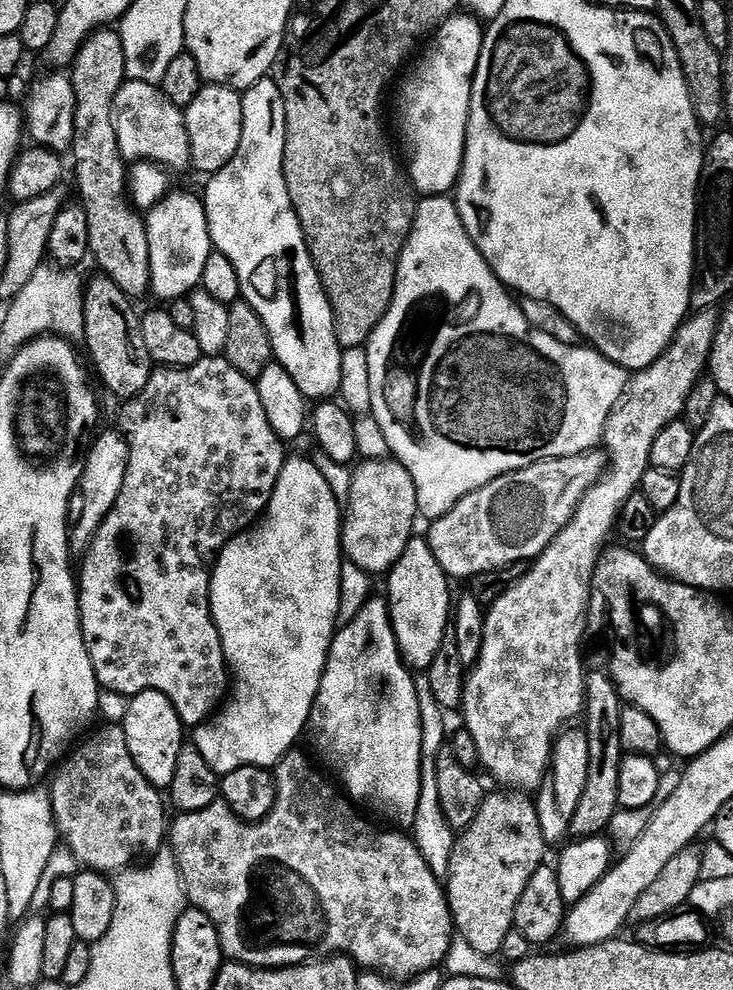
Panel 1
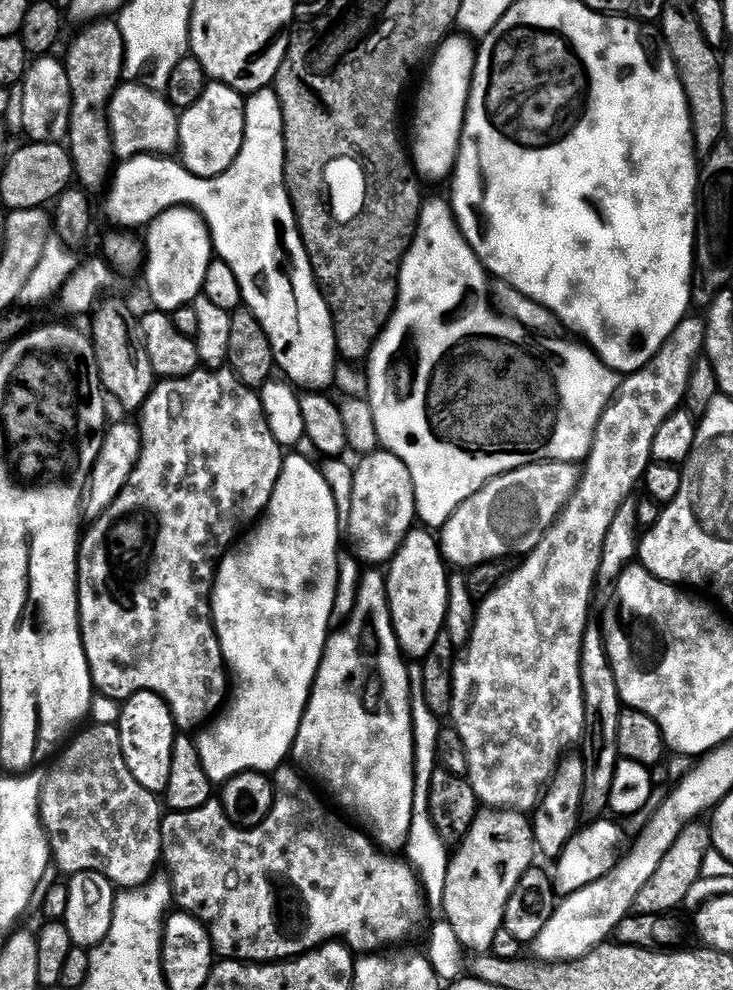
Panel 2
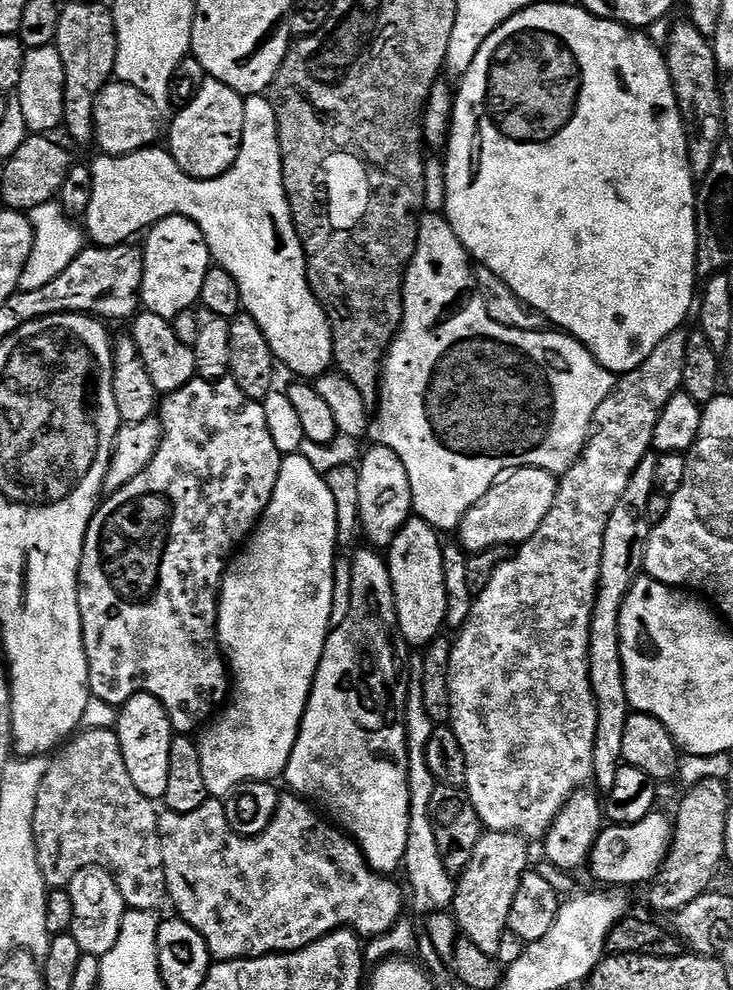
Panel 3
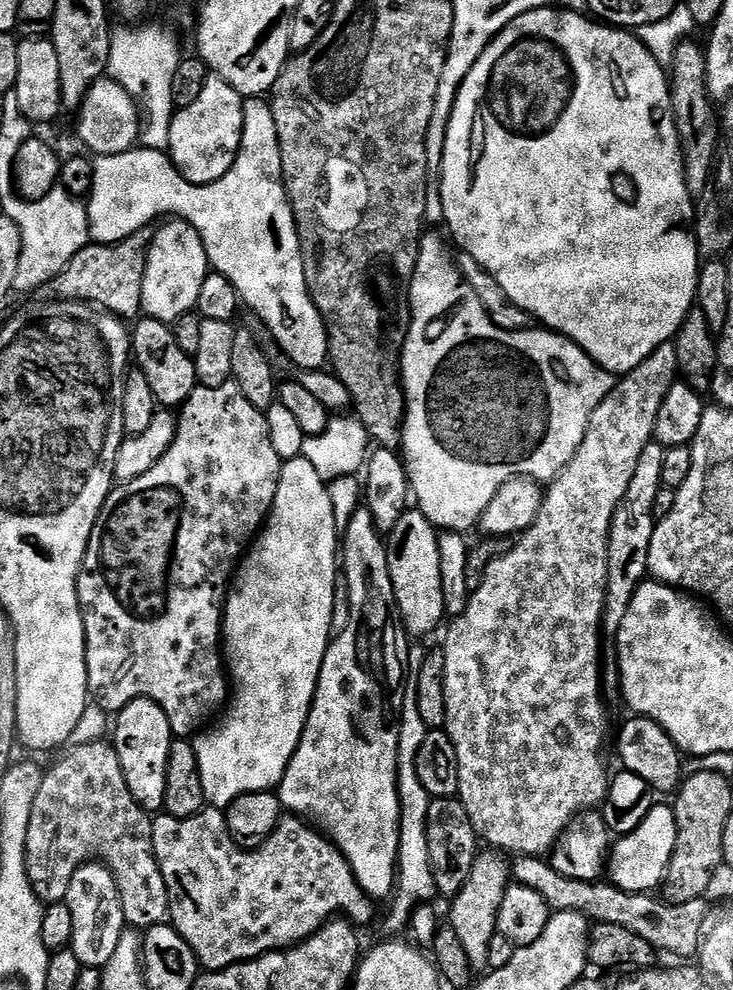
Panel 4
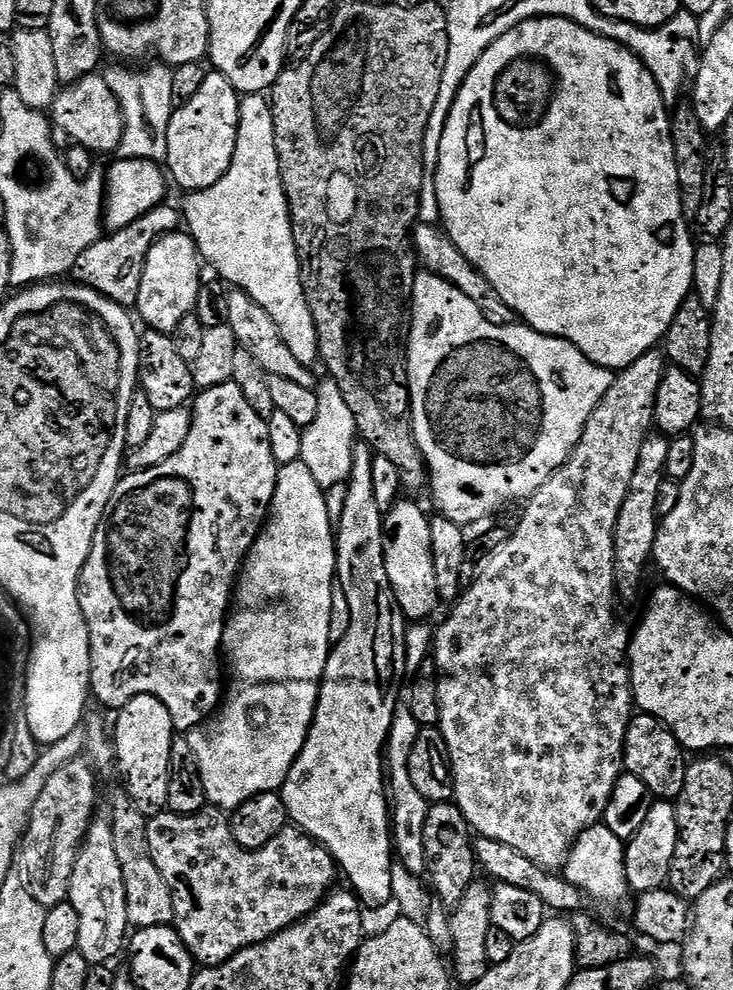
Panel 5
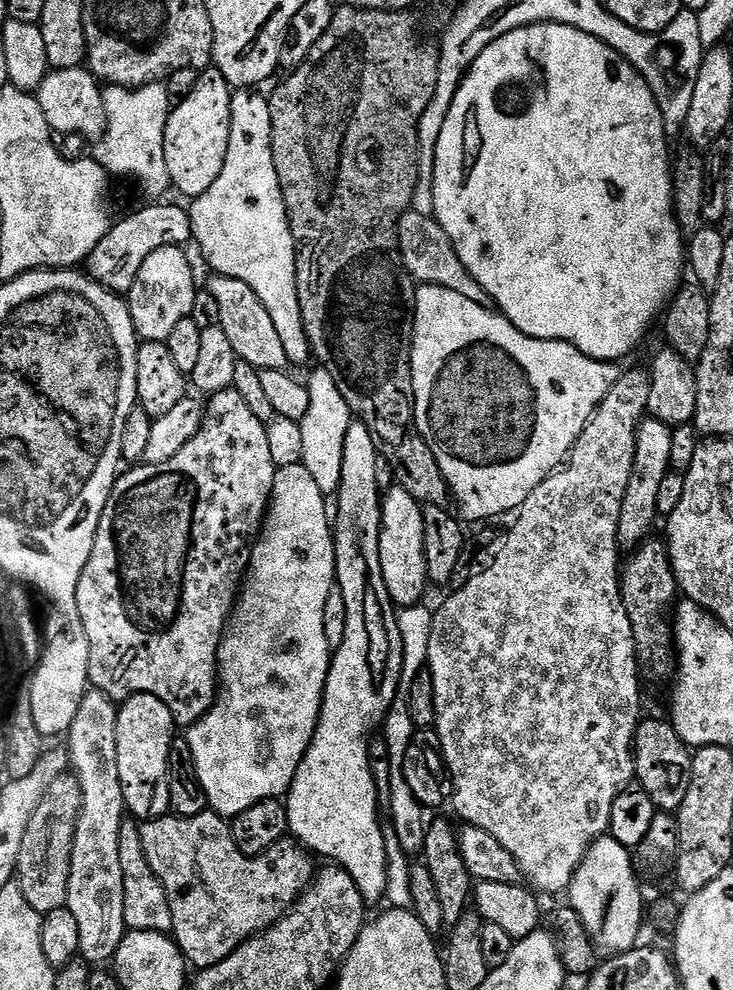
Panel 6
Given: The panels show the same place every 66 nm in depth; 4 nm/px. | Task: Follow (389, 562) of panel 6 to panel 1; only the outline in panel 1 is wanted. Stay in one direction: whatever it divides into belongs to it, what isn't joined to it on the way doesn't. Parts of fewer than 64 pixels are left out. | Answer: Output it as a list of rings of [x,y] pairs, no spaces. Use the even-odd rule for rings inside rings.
[[[413,538],[401,558],[387,573],[388,615],[392,618],[392,629],[396,644],[404,663],[412,670],[426,670],[434,662],[442,646],[442,638],[450,631],[450,609],[453,597],[448,597],[449,577],[445,576],[438,558],[434,558],[427,539]]]

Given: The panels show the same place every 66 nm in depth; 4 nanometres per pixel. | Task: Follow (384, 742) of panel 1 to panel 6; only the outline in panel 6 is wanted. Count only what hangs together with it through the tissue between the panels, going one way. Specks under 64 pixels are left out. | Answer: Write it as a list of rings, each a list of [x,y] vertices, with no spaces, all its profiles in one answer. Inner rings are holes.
[[[354,422],[350,430],[346,430],[346,446],[342,454],[342,482],[340,488],[335,493],[339,501],[338,524],[334,529],[334,539],[336,541],[336,584],[342,590],[342,598],[346,602],[346,638],[342,638],[342,646],[331,653],[328,665],[328,677],[324,683],[324,701],[320,704],[320,720],[316,724],[316,732],[312,736],[310,746],[294,774],[292,784],[286,793],[286,807],[288,812],[288,832],[309,853],[317,857],[325,856],[325,861],[333,865],[345,868],[354,878],[356,889],[362,894],[362,898],[369,905],[376,904],[379,900],[385,899],[387,890],[387,856],[386,846],[384,845],[383,830],[381,828],[382,815],[379,808],[379,798],[376,793],[375,776],[372,773],[371,756],[368,753],[372,731],[379,729],[387,718],[391,710],[391,704],[395,700],[396,691],[399,688],[400,675],[403,672],[403,638],[399,633],[398,608],[393,604],[390,594],[386,590],[386,578],[382,578],[382,562],[380,561],[380,510],[382,507],[382,489],[377,483],[377,461],[380,453],[374,446],[374,438],[365,424]]]

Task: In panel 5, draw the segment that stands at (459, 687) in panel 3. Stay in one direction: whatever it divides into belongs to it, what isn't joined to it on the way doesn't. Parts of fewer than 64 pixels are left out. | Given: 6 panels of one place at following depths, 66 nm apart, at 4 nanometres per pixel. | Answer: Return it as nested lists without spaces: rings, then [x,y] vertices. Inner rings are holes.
[[[653,350],[642,354],[638,362],[623,369],[613,379],[610,390],[598,402],[594,414],[584,427],[582,438],[577,442],[568,461],[547,480],[523,505],[524,513],[511,529],[507,540],[496,545],[476,565],[476,579],[463,589],[462,595],[451,605],[452,613],[444,625],[434,632],[434,659],[438,679],[436,693],[440,707],[440,732],[446,738],[446,746],[452,763],[452,777],[456,794],[454,803],[462,810],[473,833],[486,839],[494,839],[513,847],[523,858],[549,870],[563,869],[568,860],[572,843],[588,828],[601,823],[614,786],[620,781],[624,766],[626,730],[634,715],[632,677],[628,670],[629,629],[612,628],[616,624],[616,575],[614,574],[614,526],[622,510],[622,502],[630,490],[630,478],[634,478],[634,466],[638,466],[638,454],[642,442],[654,428],[654,402],[658,398],[658,386],[666,367],[663,351]]]

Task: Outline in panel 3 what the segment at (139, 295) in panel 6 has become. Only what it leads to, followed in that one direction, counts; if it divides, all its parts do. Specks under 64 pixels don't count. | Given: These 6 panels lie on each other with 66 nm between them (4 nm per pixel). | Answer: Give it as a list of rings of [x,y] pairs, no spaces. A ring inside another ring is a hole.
[[[167,216],[166,219],[153,224],[147,236],[146,244],[142,246],[144,268],[140,303],[147,311],[158,314],[163,320],[172,322],[178,314],[191,309],[199,301],[204,278],[212,266],[211,252],[201,228],[192,219],[185,216]]]

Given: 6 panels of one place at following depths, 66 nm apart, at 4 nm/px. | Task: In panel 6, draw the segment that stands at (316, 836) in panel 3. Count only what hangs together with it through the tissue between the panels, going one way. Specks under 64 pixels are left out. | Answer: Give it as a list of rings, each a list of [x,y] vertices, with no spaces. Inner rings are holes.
[[[211,810],[197,816],[161,816],[158,820],[143,821],[139,829],[146,862],[150,862],[150,870],[162,882],[170,902],[171,935],[185,961],[196,970],[222,962],[242,947],[245,940],[259,936],[288,915],[318,871],[317,865],[312,865],[313,857],[292,838],[280,839],[260,856],[247,856],[235,844],[229,821]]]

